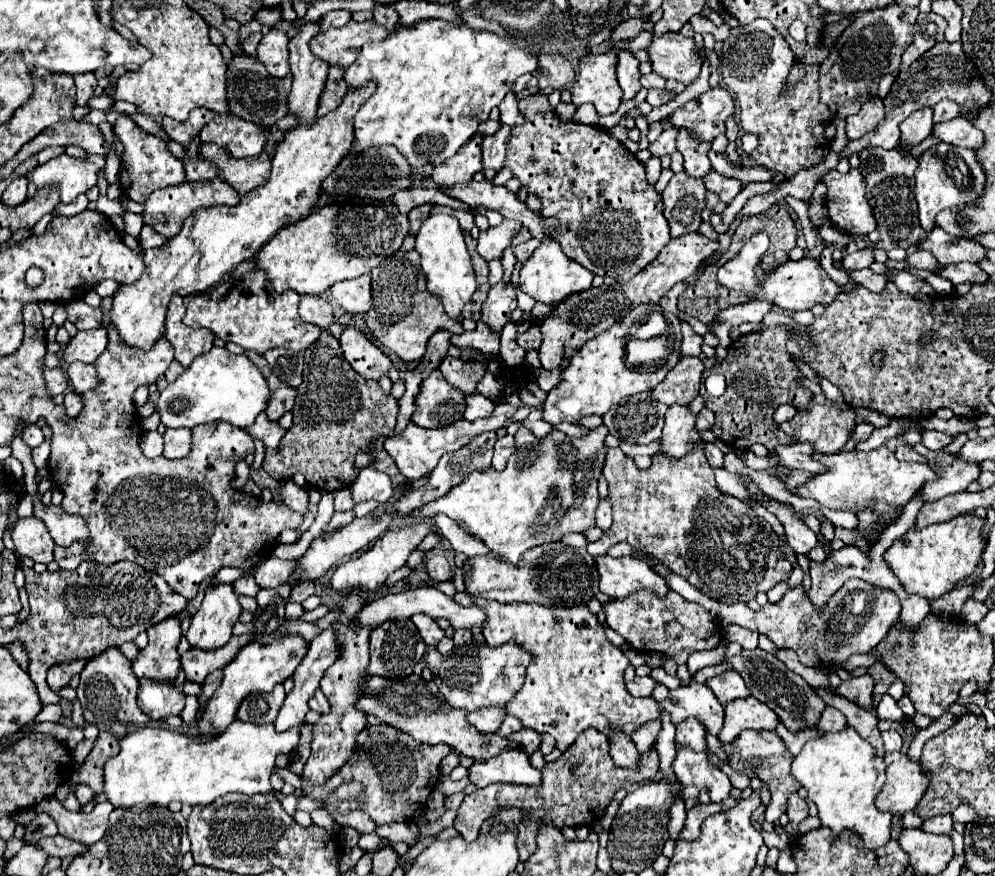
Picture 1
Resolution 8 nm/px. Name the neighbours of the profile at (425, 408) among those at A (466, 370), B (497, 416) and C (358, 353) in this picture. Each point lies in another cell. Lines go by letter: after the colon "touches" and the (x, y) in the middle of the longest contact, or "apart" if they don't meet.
A: touches (450, 383)
B: touches (434, 428)
C: apart

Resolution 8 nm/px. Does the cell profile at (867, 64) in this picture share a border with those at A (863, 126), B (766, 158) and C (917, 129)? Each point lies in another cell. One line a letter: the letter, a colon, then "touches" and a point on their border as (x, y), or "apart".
A: touches (860, 107)
B: touches (819, 94)
C: apart

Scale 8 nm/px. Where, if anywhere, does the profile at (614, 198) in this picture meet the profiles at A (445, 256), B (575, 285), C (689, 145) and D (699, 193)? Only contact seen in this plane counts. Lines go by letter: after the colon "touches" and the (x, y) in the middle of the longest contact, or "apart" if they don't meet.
A: apart
B: touches (571, 258)
C: apart
D: touches (665, 216)

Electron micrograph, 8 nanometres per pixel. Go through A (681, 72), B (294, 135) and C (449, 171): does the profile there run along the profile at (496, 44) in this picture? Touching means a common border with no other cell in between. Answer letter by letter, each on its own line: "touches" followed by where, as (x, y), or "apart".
A: apart
B: touches (359, 108)
C: touches (455, 152)

